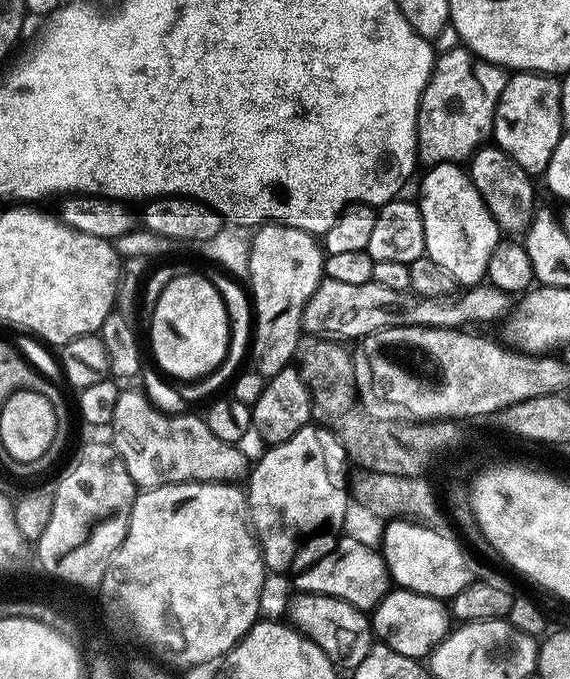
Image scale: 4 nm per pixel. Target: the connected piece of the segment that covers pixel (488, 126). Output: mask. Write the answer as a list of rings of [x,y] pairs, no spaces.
[[[463,46],[435,57],[432,73],[416,115],[416,154],[421,165],[463,165],[492,136],[496,103],[506,86],[509,73]]]

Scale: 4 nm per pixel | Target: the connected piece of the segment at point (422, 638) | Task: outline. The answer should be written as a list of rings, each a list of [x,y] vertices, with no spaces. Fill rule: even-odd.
[[[401,587],[389,591],[370,616],[372,631],[377,641],[389,644],[394,650],[398,650],[398,654],[417,658],[427,657],[448,636],[448,620],[450,621],[450,608],[443,599],[423,596]]]

